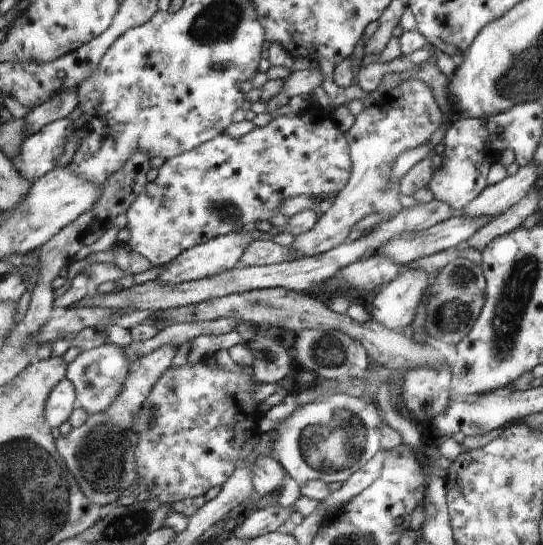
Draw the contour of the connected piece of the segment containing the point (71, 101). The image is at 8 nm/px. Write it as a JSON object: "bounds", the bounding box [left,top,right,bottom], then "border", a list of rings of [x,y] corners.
{"bounds":[24,89,77,137],"border":[[[65,89],[45,101],[41,105],[34,107],[24,117],[27,119],[27,137],[34,133],[39,133],[45,125],[53,123],[57,119],[65,119],[77,107],[77,90]]]}

